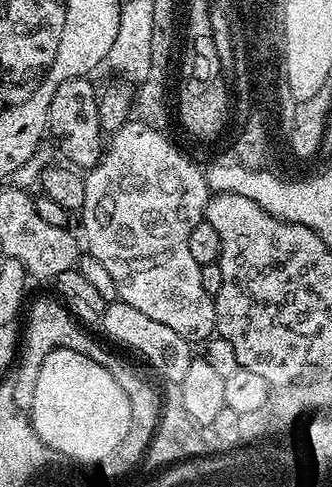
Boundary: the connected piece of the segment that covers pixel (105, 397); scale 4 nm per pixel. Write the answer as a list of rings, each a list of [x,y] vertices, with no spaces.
[[[57,349],[44,359],[40,375],[36,375],[36,387],[28,402],[29,421],[34,425],[36,435],[49,448],[64,452],[72,461],[101,463],[123,448],[130,436],[130,400],[124,395],[124,387],[100,363],[96,363],[89,353]]]

